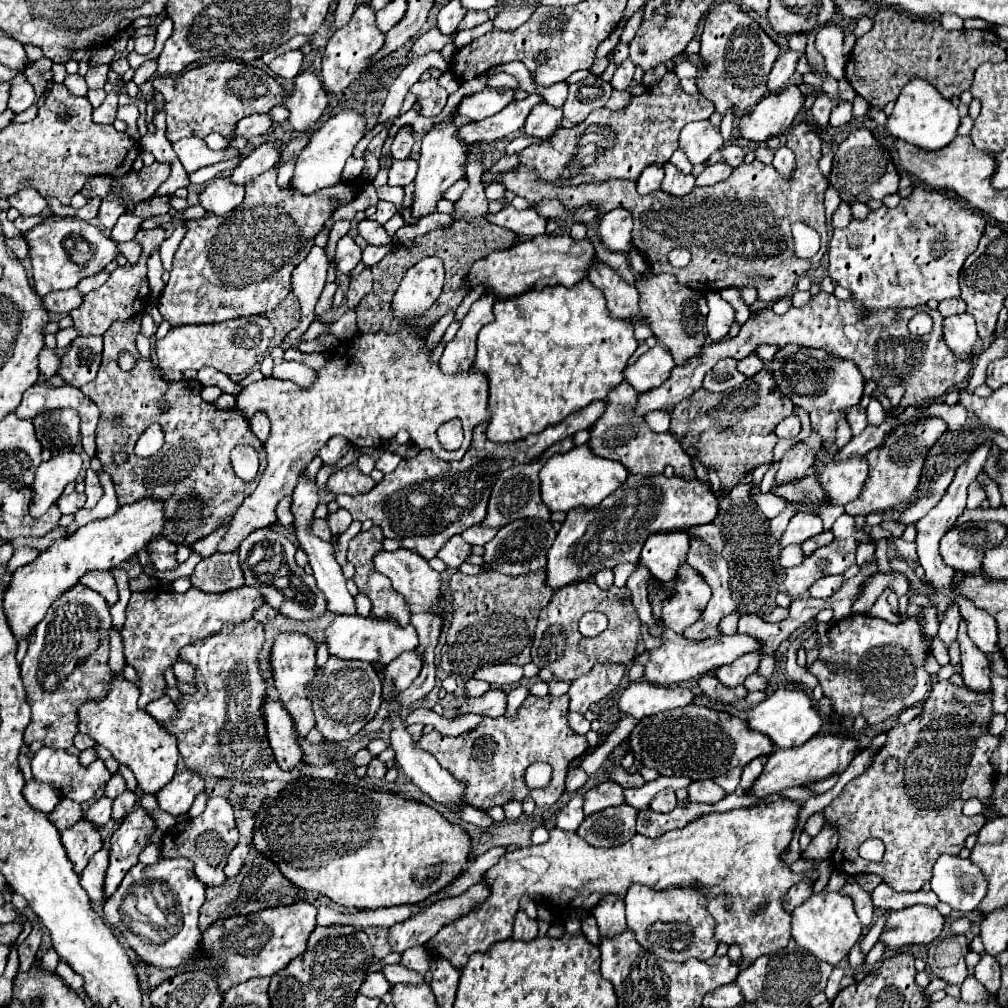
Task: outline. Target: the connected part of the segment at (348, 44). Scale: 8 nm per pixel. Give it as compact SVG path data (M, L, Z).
M366 3L358 5L352 19L328 39L328 45L326 45L326 51L322 57L324 91L338 93L338 89L344 89L354 79L360 79L364 75L364 71L370 67L368 57L372 57L382 45L384 45L384 33L380 33L374 25L374 11Z

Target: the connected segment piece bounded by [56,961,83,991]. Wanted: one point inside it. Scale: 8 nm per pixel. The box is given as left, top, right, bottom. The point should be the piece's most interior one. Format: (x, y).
(70, 978)

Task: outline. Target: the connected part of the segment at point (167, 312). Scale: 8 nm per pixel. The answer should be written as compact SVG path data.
M270 169L252 179L252 183L246 183L246 197L242 205L236 207L236 211L230 211L222 217L206 215L204 219L186 221L188 231L176 249L170 279L158 299L158 311L162 313L162 317L170 323L170 327L180 327L222 323L236 317L262 315L272 311L290 293L290 275L294 267L308 255L310 247L314 245L316 233L330 217L330 199L336 197L342 203L352 201L356 183L358 181L342 181L340 185L318 191L314 195L302 195L292 187L286 191L278 189L276 169Z

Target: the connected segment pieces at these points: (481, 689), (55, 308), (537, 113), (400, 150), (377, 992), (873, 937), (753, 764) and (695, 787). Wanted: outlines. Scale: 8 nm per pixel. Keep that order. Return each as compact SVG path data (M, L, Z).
M468 679L464 689L466 689L468 697L480 697L480 695L484 695L490 689L490 685L484 683L484 681L478 681L478 679Z
M68 289L68 291L56 291L52 295L46 295L42 299L44 303L44 309L48 313L54 313L54 315L66 315L70 313L72 309L76 309L80 303L82 303L82 295L76 291L76 289Z
M540 103L528 115L524 131L530 137L548 139L548 137L552 137L556 133L560 123L562 123L562 109L556 109L552 105L548 105L548 103Z
M410 125L400 127L392 141L392 155L394 159L406 159L410 155L410 149L414 145L414 129Z
M382 971L370 973L370 975L366 977L366 981L362 983L362 987L360 987L360 993L362 993L362 995L378 997L378 999L382 999L388 991L390 991L390 983L384 979L384 973L382 973Z
M882 915L882 917L874 923L874 927L864 935L864 939L860 941L860 951L862 951L864 955L866 955L868 949L878 941L878 937L880 937L880 933L882 933L882 929L884 929L884 925L882 925L882 923L884 923L884 917L886 917L886 915Z
M762 755L762 757L758 757L758 759L752 759L748 765L744 765L742 767L742 779L740 779L740 787L744 789L744 791L748 791L750 789L750 785L752 785L752 781L762 773L762 767L764 767L764 763L766 763L766 755Z
M708 779L692 781L688 785L688 801L692 801L692 803L716 803L724 795L726 795L726 791L716 787L716 783L708 781Z

